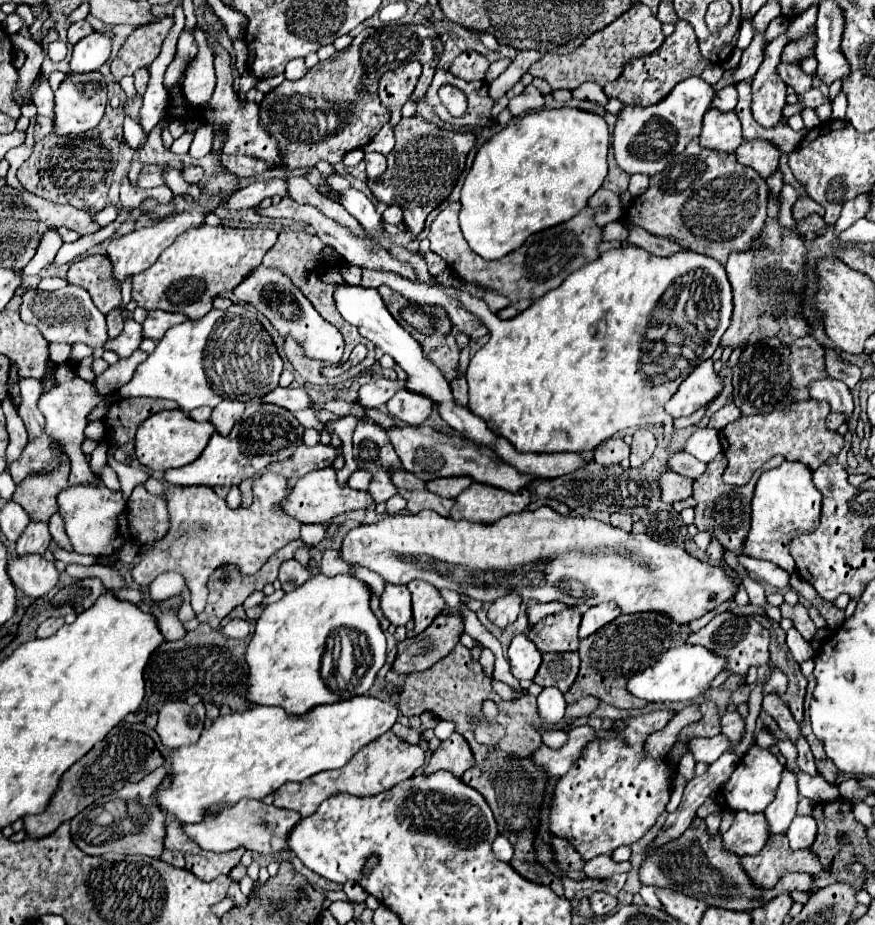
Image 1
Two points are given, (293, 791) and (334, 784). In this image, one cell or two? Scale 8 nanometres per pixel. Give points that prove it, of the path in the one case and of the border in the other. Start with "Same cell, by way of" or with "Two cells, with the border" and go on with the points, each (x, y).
Same cell, by way of (300, 795), (330, 788)

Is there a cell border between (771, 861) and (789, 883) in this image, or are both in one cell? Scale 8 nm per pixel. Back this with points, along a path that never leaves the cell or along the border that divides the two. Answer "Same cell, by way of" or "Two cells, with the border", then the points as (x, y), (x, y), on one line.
Two cells, with the border (740, 857), (742, 866), (750, 880), (766, 890), (774, 888), (789, 873), (799, 872), (813, 875)

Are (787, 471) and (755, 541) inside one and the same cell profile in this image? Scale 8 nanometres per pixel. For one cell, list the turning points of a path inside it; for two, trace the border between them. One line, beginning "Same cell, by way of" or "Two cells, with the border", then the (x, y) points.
Same cell, by way of (768, 505)

